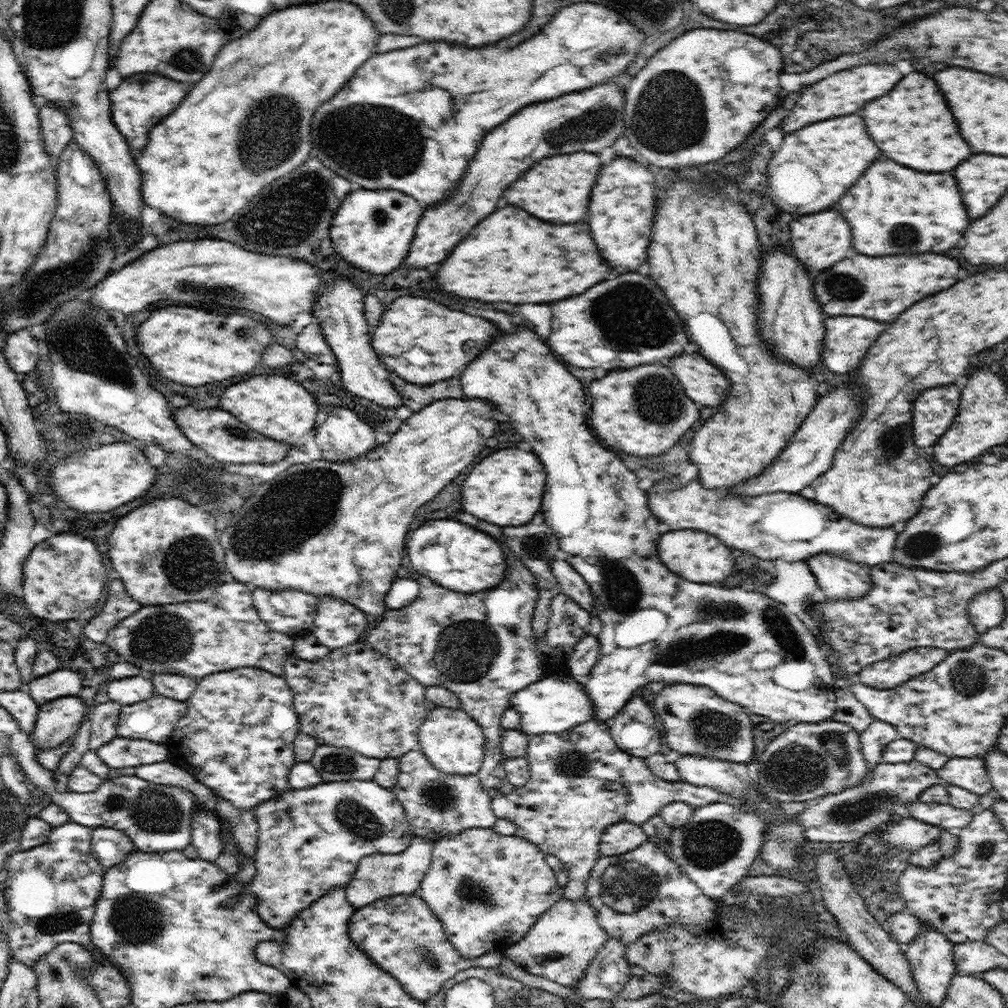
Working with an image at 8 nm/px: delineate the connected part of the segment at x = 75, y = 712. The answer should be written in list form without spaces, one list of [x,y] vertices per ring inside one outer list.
[[[62,696],[40,705],[31,736],[38,749],[48,750],[73,738],[84,721],[85,703],[79,696]]]

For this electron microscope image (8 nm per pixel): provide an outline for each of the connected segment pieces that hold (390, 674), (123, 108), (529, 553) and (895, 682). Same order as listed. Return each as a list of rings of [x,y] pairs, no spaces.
[[[359,641],[332,650],[316,662],[301,660],[293,654],[284,663],[283,670],[283,678],[293,692],[293,708],[298,714],[300,731],[315,738],[320,745],[351,748],[379,759],[399,759],[406,752],[420,748],[418,731],[428,712],[426,688],[380,652],[366,648]]]
[[[146,74],[124,78],[120,86],[114,92],[110,92],[114,124],[118,126],[122,136],[128,140],[128,146],[132,152],[134,150],[142,152],[142,148],[148,142],[150,128],[162,122],[164,114],[168,116],[170,112],[174,112],[186,94],[188,94],[186,84],[180,84],[178,80],[170,80],[164,76],[146,76]]]
[[[536,514],[534,520],[530,520],[530,524],[526,526],[506,526],[504,528],[504,536],[510,542],[510,550],[514,554],[518,554],[518,558],[526,565],[526,568],[532,572],[537,578],[537,587],[539,588],[539,597],[535,606],[533,614],[532,626],[535,632],[536,639],[542,639],[547,633],[547,624],[549,618],[552,616],[551,602],[552,599],[561,593],[561,586],[552,574],[550,563],[561,556],[559,548],[559,540],[554,536],[552,528],[546,526],[544,516]]]
[[[912,648],[896,657],[862,668],[857,682],[878,690],[897,688],[914,676],[929,672],[941,664],[948,654],[949,652],[942,648]]]

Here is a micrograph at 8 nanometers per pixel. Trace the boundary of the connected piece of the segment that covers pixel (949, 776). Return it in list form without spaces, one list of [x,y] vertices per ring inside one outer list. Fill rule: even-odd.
[[[952,757],[937,772],[944,784],[954,784],[980,797],[993,788],[983,758]]]

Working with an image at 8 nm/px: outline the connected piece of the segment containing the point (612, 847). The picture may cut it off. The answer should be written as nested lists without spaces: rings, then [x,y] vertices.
[[[628,822],[612,823],[604,829],[599,852],[604,856],[621,855],[638,848],[648,837],[640,825]]]

